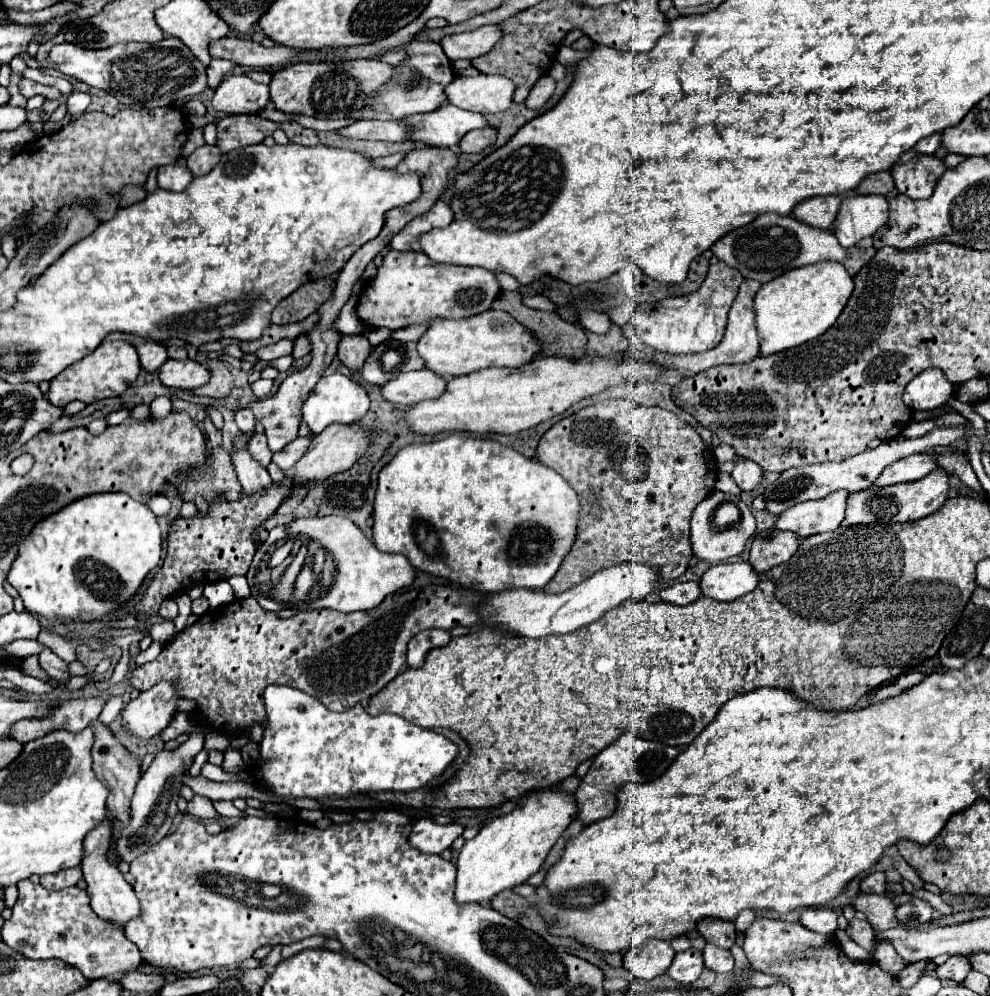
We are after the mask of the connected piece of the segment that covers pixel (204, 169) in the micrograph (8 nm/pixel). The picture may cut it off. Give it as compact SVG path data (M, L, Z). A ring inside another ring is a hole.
M205 144L185 158L185 166L189 168L189 172L193 176L205 176L215 168L215 164L219 162L219 156L221 156L221 152L217 146Z

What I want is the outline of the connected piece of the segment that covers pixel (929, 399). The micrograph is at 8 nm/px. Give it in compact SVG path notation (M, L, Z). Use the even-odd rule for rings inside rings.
M927 368L909 386L905 388L903 402L911 410L931 410L947 404L949 396L953 394L953 384L947 382L943 370Z

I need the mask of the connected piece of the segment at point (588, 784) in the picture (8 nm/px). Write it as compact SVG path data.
M621 734L613 744L609 744L605 750L601 750L595 756L593 766L583 776L575 792L575 800L579 806L579 814L577 814L579 820L585 826L589 826L597 820L609 818L615 812L615 792L619 786L629 784L629 782L651 782L659 778L673 764L677 754L679 754L679 748L675 746L667 746L667 744L653 742L653 740L643 740L633 734Z

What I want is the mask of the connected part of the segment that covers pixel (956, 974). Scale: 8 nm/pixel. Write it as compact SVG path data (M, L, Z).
M963 954L963 956L951 956L945 964L937 966L937 978L951 978L951 980L965 980L965 976L971 970L971 956L973 954Z

